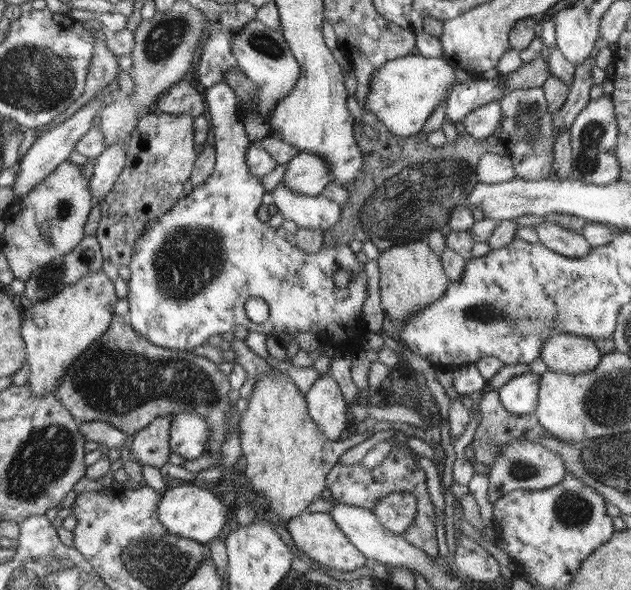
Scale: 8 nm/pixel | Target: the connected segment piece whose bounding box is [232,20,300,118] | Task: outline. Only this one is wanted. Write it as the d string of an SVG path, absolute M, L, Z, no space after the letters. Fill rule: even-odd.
M254 20L244 26L238 36L234 36L232 53L238 61L239 68L252 82L255 82L258 88L260 114L270 118L278 102L290 94L290 90L296 86L300 76L300 63L296 62L290 45L286 43L281 31L272 30L258 20Z

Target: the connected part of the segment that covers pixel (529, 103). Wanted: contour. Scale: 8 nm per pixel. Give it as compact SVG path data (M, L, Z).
M542 87L516 89L504 93L499 100L502 122L494 136L508 147L516 178L540 180L550 178L550 165L554 159L553 114L548 111Z

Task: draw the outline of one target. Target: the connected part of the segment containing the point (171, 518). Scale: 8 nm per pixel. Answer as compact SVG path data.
M182 481L182 484L170 487L164 492L163 498L158 502L156 513L168 533L208 544L213 538L218 538L222 534L226 522L233 523L233 509L233 504L224 502L205 485Z

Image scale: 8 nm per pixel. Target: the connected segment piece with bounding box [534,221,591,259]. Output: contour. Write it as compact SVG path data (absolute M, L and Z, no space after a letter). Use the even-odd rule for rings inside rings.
M544 221L536 224L534 228L543 246L567 258L583 258L591 250L581 234L565 230L552 222Z

